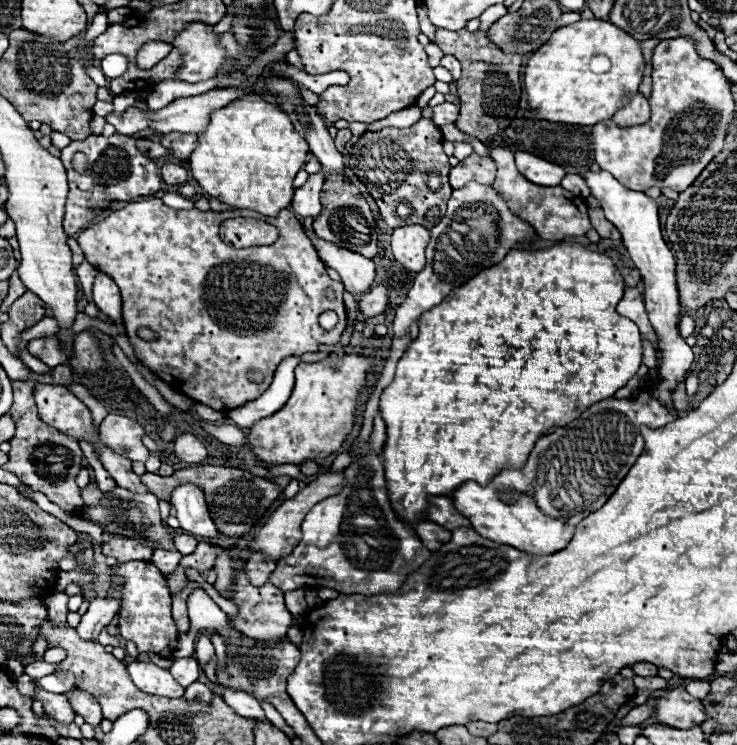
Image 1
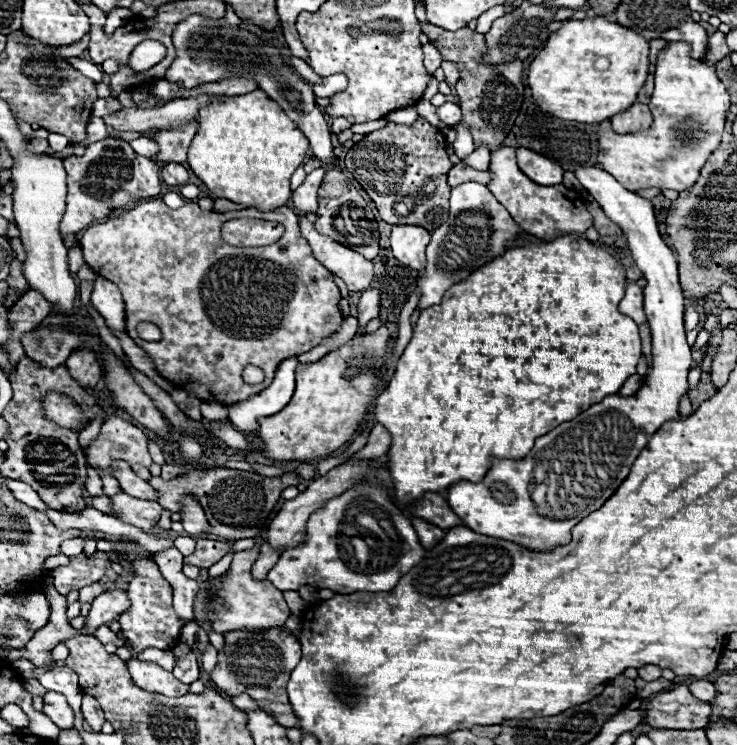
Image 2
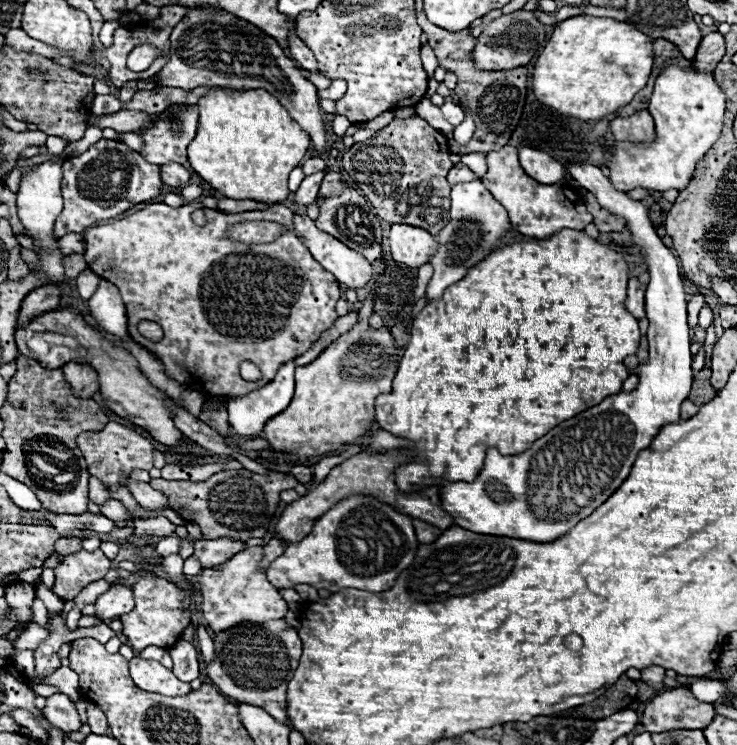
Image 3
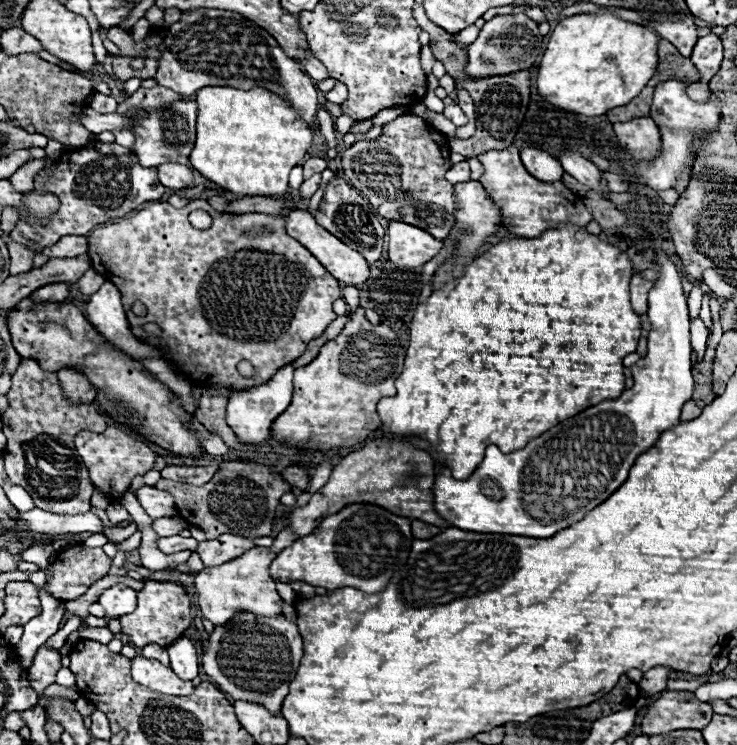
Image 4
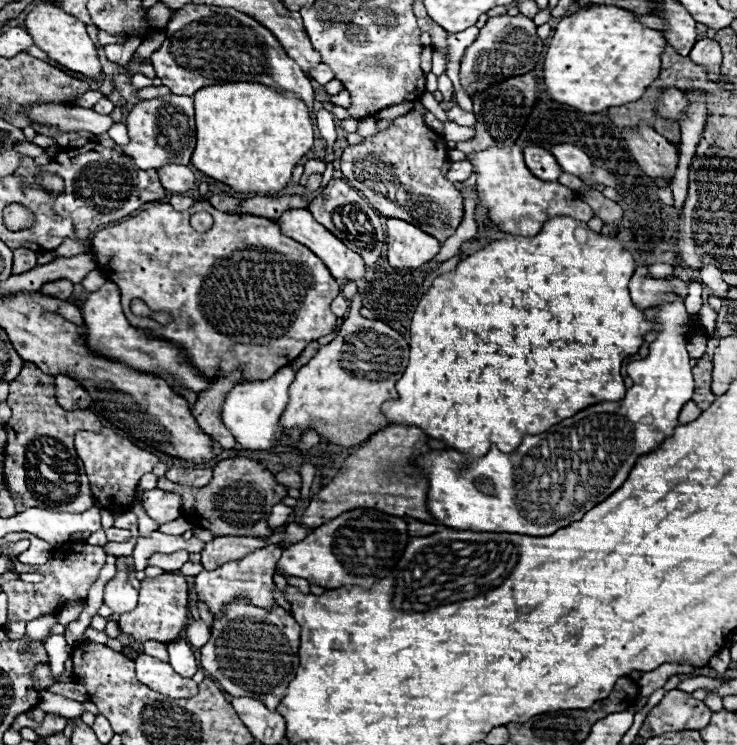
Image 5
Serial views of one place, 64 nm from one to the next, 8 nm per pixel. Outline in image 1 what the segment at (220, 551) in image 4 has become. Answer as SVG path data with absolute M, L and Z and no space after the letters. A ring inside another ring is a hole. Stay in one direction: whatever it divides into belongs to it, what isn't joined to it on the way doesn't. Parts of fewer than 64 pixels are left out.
M198 542L198 548L192 554L182 556L180 566L204 572L204 570L210 570L214 566L216 556L218 556L218 548L214 544L210 544L210 542Z

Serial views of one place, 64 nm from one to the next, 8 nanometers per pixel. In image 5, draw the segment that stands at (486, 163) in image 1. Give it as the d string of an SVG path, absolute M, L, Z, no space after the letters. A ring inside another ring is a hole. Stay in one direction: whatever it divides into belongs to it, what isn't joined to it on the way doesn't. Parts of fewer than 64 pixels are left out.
M462 160L462 162L454 162L452 168L448 170L446 178L452 180L452 182L464 182L472 172L472 164L468 160Z

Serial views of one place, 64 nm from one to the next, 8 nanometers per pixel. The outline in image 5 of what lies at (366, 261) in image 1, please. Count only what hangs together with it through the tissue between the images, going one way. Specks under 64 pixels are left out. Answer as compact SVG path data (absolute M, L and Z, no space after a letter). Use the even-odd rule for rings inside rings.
M292 208L292 210L286 210L280 218L278 218L278 224L282 228L282 232L304 244L306 248L310 248L330 270L330 274L336 278L336 280L352 280L352 282L358 282L360 278L364 278L364 272L366 272L366 264L362 260L362 256L358 256L356 252L352 252L350 248L346 248L334 234L330 234L326 228L322 228L322 224L318 224L310 212L306 208Z

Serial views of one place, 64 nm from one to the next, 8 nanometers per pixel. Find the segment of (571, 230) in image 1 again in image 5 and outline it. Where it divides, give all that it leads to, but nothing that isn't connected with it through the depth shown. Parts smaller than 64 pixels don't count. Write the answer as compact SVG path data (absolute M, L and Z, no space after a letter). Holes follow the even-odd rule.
M516 144L506 148L488 148L482 152L472 152L468 160L478 170L476 186L482 204L488 208L492 224L502 232L534 236L554 216L570 216L580 222L588 222L590 216L594 216L590 206L570 188L562 186L560 182L544 182L540 178L534 178L524 164L522 148Z

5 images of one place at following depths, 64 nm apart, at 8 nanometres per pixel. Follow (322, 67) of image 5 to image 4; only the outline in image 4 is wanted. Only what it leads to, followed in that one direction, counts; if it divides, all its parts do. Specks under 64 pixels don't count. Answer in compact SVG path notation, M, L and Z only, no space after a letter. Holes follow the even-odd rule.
M314 56L304 58L300 64L302 64L302 68L310 74L310 78L314 78L314 80L326 80L326 78L328 78L328 70L322 68L322 64L320 64Z

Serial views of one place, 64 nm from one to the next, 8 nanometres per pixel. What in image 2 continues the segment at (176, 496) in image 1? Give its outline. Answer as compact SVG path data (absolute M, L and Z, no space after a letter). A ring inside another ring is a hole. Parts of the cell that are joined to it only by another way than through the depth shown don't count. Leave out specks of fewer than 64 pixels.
M192 494L182 496L182 510L180 510L180 518L184 530L190 536L198 536L198 534L206 534L210 530L210 524L206 520L206 514L202 512L202 506L198 506L196 498Z

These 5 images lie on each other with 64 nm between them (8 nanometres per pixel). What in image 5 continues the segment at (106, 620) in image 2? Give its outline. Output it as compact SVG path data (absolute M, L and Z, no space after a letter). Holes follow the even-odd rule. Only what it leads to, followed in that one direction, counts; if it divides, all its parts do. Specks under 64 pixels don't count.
M116 562L116 566L118 566L118 574L104 588L104 604L114 614L124 614L136 608L138 590L134 590L128 584L128 566L122 562Z

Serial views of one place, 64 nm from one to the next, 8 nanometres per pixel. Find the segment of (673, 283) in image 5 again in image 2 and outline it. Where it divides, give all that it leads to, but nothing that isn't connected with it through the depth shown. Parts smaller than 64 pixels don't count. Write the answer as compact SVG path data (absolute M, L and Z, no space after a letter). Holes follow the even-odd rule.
M628 284L626 286L626 296L622 298L622 302L618 304L618 310L626 316L630 316L638 326L646 324L646 316L644 316L644 304L642 304L642 288L638 288L638 284Z

